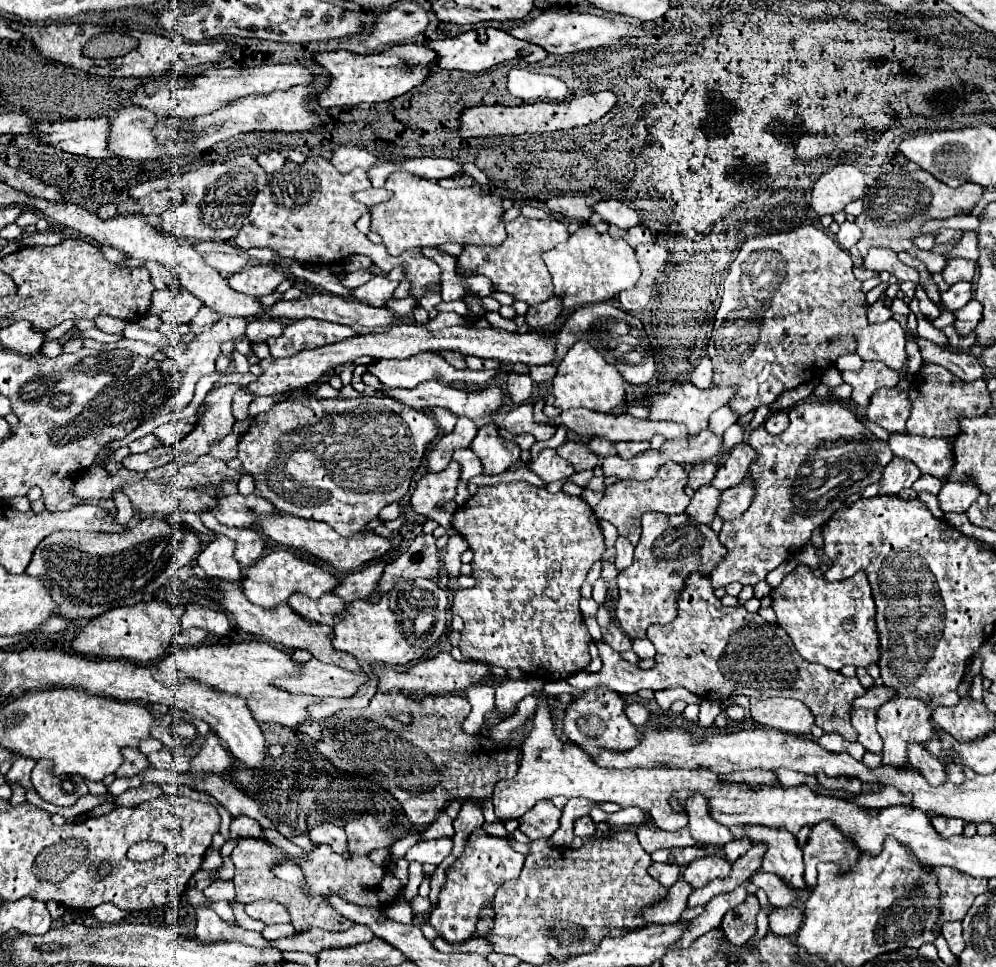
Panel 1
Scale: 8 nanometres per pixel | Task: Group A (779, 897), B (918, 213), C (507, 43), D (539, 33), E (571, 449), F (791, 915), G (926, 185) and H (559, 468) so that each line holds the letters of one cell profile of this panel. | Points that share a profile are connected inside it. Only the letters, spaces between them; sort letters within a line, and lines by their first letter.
A
B G
C
D
E
F
H

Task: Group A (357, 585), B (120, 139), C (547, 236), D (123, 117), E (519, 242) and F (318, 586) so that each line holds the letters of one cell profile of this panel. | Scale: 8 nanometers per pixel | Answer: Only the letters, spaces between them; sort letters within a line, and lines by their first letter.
A
B D
C E
F

